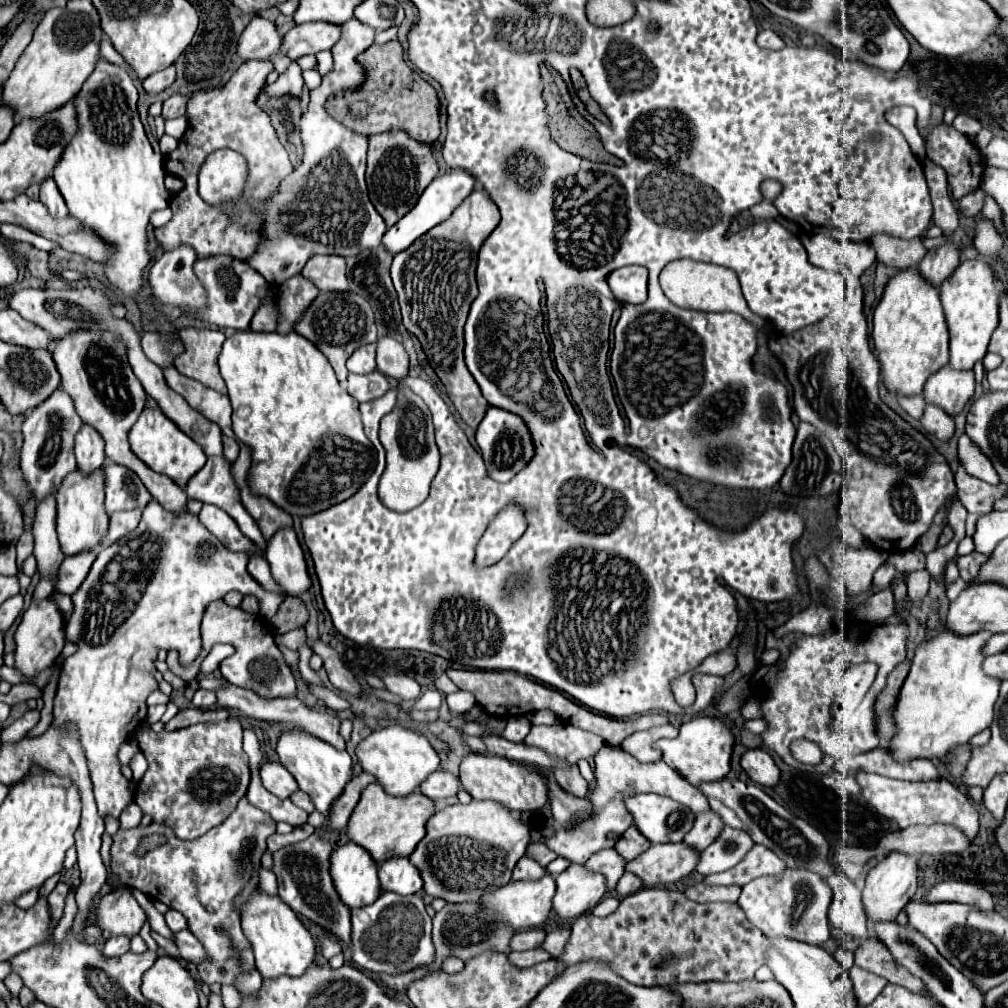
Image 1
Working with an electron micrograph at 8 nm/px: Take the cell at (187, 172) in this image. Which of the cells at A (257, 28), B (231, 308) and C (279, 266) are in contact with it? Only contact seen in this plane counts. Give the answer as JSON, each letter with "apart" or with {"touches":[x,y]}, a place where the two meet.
{"A":{"touches":[262,59]},"B":{"touches":[223,254]},"C":{"touches":[266,214]}}

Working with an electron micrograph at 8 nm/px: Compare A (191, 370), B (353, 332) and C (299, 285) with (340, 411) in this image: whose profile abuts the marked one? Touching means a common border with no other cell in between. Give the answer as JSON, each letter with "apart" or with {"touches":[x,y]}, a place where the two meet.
{"A":{"touches":[219,369]},"B":{"touches":[322,353]},"C":{"touches":[283,332]}}

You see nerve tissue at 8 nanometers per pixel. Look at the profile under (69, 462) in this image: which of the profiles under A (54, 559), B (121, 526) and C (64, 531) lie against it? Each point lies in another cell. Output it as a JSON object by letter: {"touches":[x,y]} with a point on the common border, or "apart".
{"A":{"touches":[45,498]},"B":"apart","C":{"touches":[64,479]}}

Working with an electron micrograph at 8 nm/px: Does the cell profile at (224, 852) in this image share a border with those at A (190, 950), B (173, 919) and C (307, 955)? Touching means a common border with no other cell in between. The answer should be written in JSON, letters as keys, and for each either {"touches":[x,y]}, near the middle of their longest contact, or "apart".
{"A":{"touches":[200,943]},"B":{"touches":[181,914]},"C":{"touches":[243,931]}}

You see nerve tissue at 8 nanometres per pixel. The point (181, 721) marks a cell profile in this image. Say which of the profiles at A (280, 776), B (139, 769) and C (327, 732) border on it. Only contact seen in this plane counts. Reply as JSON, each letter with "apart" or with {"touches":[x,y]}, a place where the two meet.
{"A":"apart","B":"apart","C":{"touches":[223,708]}}

